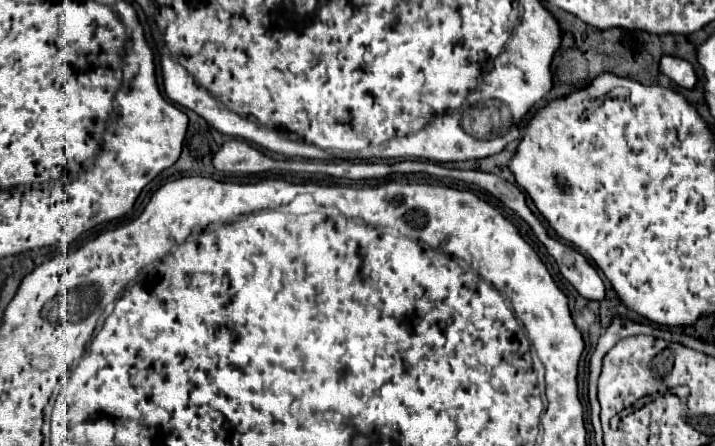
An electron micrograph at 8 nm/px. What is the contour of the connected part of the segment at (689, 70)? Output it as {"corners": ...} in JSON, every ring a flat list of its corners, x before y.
{"corners":[[664,56,660,60,660,72,666,74,672,82,676,82,682,88,694,88,694,84,696,84,694,68,686,60,682,60,682,58]]}

